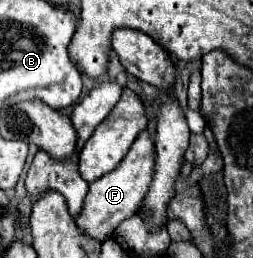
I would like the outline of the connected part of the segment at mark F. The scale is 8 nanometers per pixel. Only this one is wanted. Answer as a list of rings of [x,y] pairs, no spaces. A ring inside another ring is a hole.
[[[146,128],[140,132],[124,160],[112,172],[104,174],[102,178],[90,184],[82,214],[80,218],[76,218],[78,228],[98,240],[110,238],[110,234],[114,232],[114,228],[118,228],[122,220],[134,216],[134,212],[142,204],[142,196],[146,196],[146,188],[150,188],[152,176],[154,176],[154,134]]]

